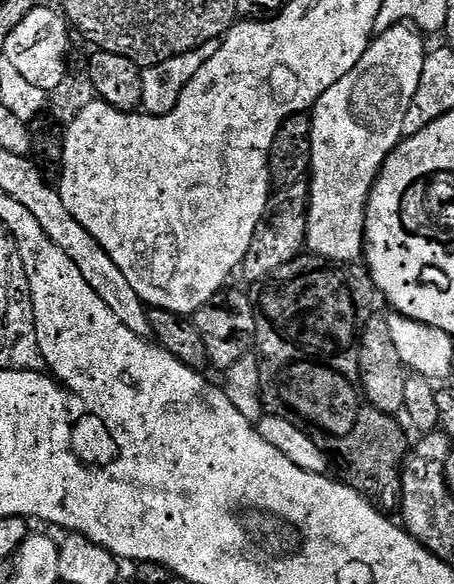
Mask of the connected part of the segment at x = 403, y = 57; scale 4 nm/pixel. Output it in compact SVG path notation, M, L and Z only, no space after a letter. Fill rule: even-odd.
M409 23L379 32L368 50L336 86L324 90L310 117L310 213L306 248L341 264L357 261L366 247L366 210L370 191L384 162L404 137L404 114L420 90L428 45Z

